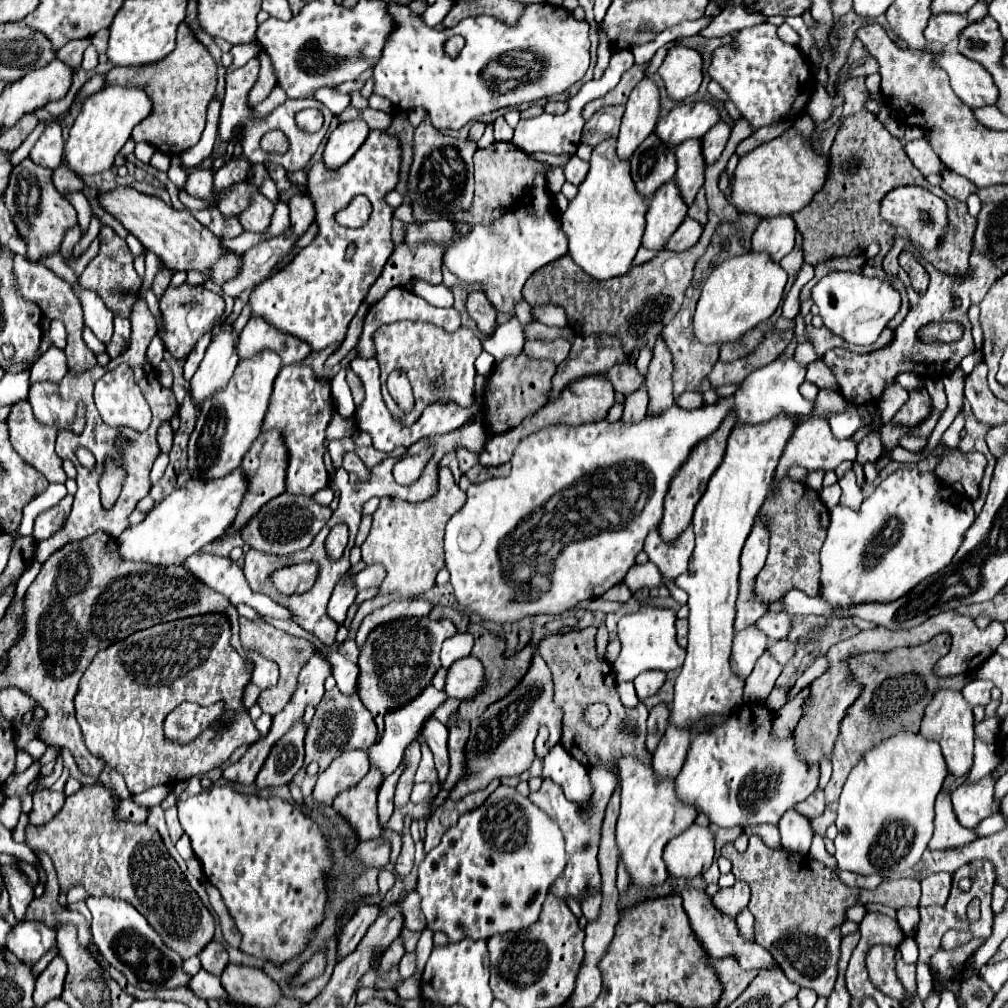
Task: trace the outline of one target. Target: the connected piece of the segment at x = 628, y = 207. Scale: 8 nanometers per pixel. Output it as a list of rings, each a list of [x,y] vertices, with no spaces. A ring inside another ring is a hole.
[[[604,140],[594,146],[590,172],[580,184],[568,210],[562,214],[562,230],[568,238],[568,254],[592,278],[608,280],[630,270],[644,234],[646,200],[636,194],[630,178],[630,166],[616,156],[616,140]]]

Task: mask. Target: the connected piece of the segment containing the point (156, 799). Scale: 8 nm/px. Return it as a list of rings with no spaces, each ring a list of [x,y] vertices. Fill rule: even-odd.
[[[156,786],[156,788],[150,788],[150,790],[146,790],[146,792],[142,792],[142,794],[136,794],[136,796],[132,796],[132,800],[138,804],[138,806],[154,806],[154,804],[160,804],[164,798],[168,796],[168,792],[166,792],[166,788],[164,786]]]

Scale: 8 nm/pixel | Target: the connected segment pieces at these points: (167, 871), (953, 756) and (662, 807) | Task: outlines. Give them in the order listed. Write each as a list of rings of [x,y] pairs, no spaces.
[[[102,784],[82,786],[74,796],[66,798],[62,810],[48,824],[26,828],[26,846],[30,850],[46,852],[52,858],[54,868],[58,872],[60,888],[64,892],[80,884],[86,888],[90,896],[98,896],[98,898],[110,896],[110,898],[126,900],[148,918],[150,926],[162,936],[164,944],[180,952],[182,958],[200,954],[200,950],[204,950],[204,946],[214,938],[214,928],[216,928],[214,916],[208,912],[208,908],[202,904],[198,894],[192,890],[180,866],[174,862],[174,858],[168,856],[168,850],[158,830],[146,824],[136,826],[130,822],[116,822],[114,808],[116,808],[116,796],[106,786]]]
[[[940,690],[934,694],[932,702],[926,706],[926,714],[922,718],[918,734],[922,738],[934,740],[940,744],[948,774],[960,778],[966,776],[972,768],[972,748],[974,748],[974,732],[972,732],[972,706],[964,702],[960,692],[954,690]]]
[[[632,756],[620,760],[620,778],[622,806],[616,826],[618,856],[630,874],[632,886],[660,886],[668,878],[666,864],[662,860],[662,850],[668,840],[678,836],[684,828],[688,828],[694,822],[696,810],[678,802],[674,794],[674,780],[658,782],[652,774],[652,768],[644,766]]]

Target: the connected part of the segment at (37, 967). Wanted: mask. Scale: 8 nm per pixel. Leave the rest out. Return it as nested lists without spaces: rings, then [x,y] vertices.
[[[54,946],[48,954],[44,955],[39,962],[36,962],[34,966],[32,966],[32,974],[40,974],[42,970],[46,969],[46,966],[59,954],[58,946]]]

